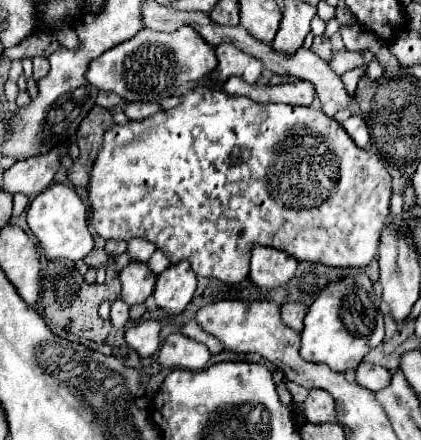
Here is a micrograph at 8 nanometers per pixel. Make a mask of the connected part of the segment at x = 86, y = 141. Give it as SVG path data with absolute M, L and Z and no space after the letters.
M93 106L93 110L85 116L85 120L81 122L77 134L75 134L75 142L79 146L79 158L73 162L71 170L67 172L67 178L75 184L75 186L87 186L85 180L85 168L91 170L91 164L101 148L101 140L103 134L107 132L107 128L113 126L113 116L111 110L101 108L101 106Z

